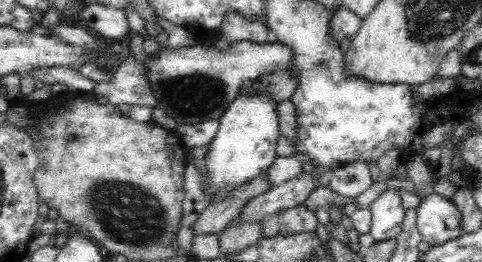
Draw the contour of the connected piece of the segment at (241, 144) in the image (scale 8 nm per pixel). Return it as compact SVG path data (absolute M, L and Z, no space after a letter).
M266 95L253 97L236 97L218 118L218 130L206 148L202 160L201 181L204 181L204 198L209 202L208 208L214 206L240 185L254 180L274 162L278 141L278 119L276 103L266 99Z

